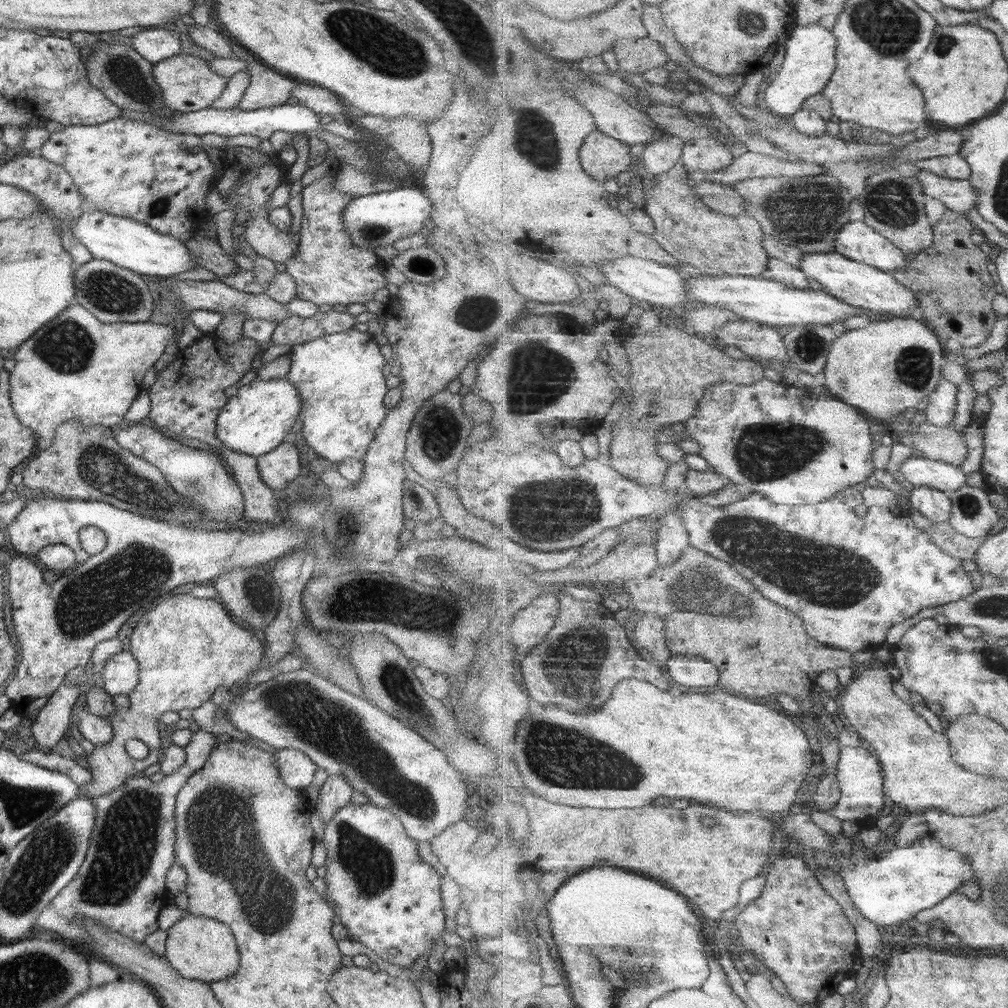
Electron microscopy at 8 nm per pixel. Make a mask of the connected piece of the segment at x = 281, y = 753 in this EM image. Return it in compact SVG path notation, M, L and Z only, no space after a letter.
M278 749L273 753L277 759L282 781L292 789L302 791L313 780L316 764L305 754L292 749Z

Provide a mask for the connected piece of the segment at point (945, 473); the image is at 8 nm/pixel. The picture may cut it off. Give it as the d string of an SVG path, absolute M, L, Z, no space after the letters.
M926 457L908 458L900 472L914 487L931 487L943 492L961 490L967 486L967 477L961 467Z

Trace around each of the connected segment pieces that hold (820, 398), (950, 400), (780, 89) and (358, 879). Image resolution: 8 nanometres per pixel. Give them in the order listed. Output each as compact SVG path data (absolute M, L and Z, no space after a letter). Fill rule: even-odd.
M763 377L757 382L750 385L740 385L734 382L723 382L712 384L706 391L703 398L700 400L700 408L696 413L685 423L685 433L689 434L690 438L699 444L699 455L705 459L710 465L710 468L718 474L727 476L734 484L745 485L749 487L752 492L760 493L773 500L773 503L779 505L817 505L818 503L829 501L841 491L855 486L855 484L866 483L867 478L871 476L872 472L876 470L875 463L873 463L873 437L871 437L871 430L869 430L869 421L863 418L859 412L858 407L843 402L837 396L834 396L829 390L819 389L818 395L811 395L807 388L801 389L787 383L773 382L769 378Z
M941 381L941 386L929 396L925 409L927 420L940 427L951 426L956 417L958 407L958 386L947 381Z
M821 24L798 25L785 46L785 61L777 75L768 80L762 92L762 105L772 115L789 120L800 112L809 97L823 93L832 80L836 72L837 38Z
M351 799L345 802L344 805L341 805L338 809L335 809L334 813L329 817L329 820L324 824L321 843L326 850L326 859L324 862L326 873L324 875L324 880L327 889L324 897L334 906L339 922L349 931L348 938L362 944L363 948L365 947L371 952L374 952L376 956L383 961L386 961L389 964L397 964L397 966L403 968L411 967L417 957L428 954L429 950L433 947L433 944L440 939L440 936L444 931L443 905L442 900L439 897L439 874L429 865L429 863L424 862L419 855L417 855L418 842L405 832L401 821L392 811L378 807L371 802L357 804ZM391 948L397 951L395 956L387 954L387 950Z

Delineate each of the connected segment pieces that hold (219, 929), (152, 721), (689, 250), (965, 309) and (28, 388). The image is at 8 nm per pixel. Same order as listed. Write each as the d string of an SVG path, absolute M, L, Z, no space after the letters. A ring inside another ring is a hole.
M184 914L166 930L164 958L181 978L217 984L238 971L239 954L235 948L236 943L228 926L212 918Z
M182 593L148 608L139 618L129 636L129 652L138 664L137 684L126 694L128 707L115 709L108 718L112 730L109 742L95 746L90 754L86 754L90 774L90 781L86 784L87 797L93 799L109 794L125 784L128 778L142 775L144 768L158 762L163 751L155 730L163 712L177 713L182 708L197 708L216 688L228 690L237 681L247 681L253 686L279 674L301 669L303 658L299 654L278 660L273 666L260 666L263 654L261 634L240 628L229 617L218 600L201 600ZM131 738L141 740L149 748L145 758L136 760L127 755L125 743Z
M680 161L669 172L666 172L665 174L647 177L649 183L644 184L645 205L643 209L645 209L649 213L649 216L651 216L651 218L654 220L655 223L656 229L655 232L652 234L652 237L654 239L657 239L657 242L659 242L659 244L661 244L661 246L663 246L663 248L667 250L669 254L671 254L671 256L677 257L681 263L692 264L699 271L702 271L707 275L723 276L724 274L728 274L728 275L761 277L762 274L768 270L770 256L764 247L764 236L766 234L764 233L764 230L760 225L760 222L749 214L739 215L738 217L736 217L733 215L726 215L723 212L719 212L718 210L713 210L712 208L709 208L709 206L707 206L699 198L699 195L697 194L696 191L696 187L688 184L688 182L690 181L690 178L688 178L689 175L690 175L689 170L687 170L687 167L683 164L682 161Z
M947 210L942 219L934 225L934 245L923 252L916 253L916 259L909 262L905 270L897 270L895 278L902 282L920 300L919 308L927 317L927 324L938 330L945 339L955 338L963 347L981 346L989 336L991 328L995 326L998 315L994 310L994 301L998 296L995 290L995 281L989 274L989 260L993 254L987 254L971 240L971 233L976 231L974 224L963 217L962 213Z
M72 302L30 336L15 352L14 368L9 371L10 405L17 420L35 434L35 448L45 450L53 442L55 429L66 420L76 420L81 426L98 424L115 430L123 425L123 415L142 388L143 374L163 354L175 329L147 322L99 322L80 304Z

